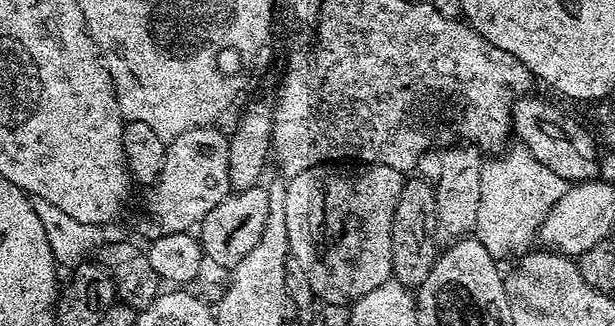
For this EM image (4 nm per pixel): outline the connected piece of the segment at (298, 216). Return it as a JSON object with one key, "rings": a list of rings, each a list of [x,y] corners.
{"rings":[[[368,165],[366,168],[359,168],[356,174],[338,174],[335,168],[316,168],[306,170],[297,176],[293,176],[286,183],[285,192],[285,228],[289,228],[289,244],[294,261],[299,263],[305,277],[313,288],[316,299],[333,305],[354,304],[359,298],[373,291],[382,282],[391,278],[391,229],[393,228],[393,212],[395,205],[399,203],[401,190],[405,181],[404,171],[394,170],[388,166]]]}

